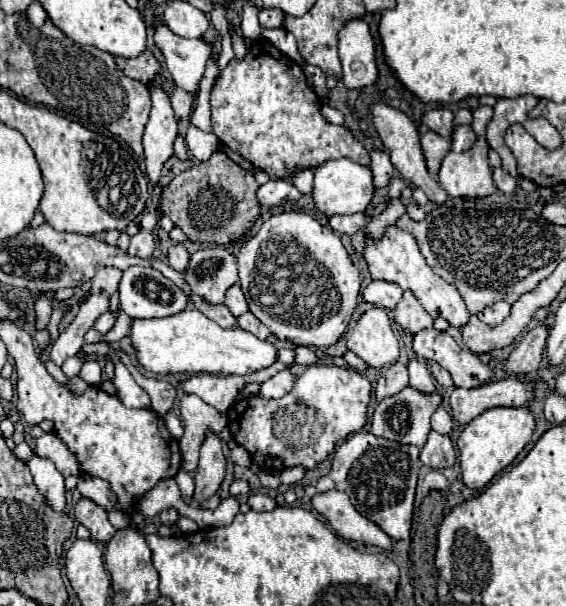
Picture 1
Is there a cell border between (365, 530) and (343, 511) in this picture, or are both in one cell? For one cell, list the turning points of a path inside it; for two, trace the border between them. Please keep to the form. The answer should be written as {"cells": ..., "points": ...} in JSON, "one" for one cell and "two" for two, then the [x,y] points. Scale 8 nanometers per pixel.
{"cells":"one","points":[[352,520]]}

